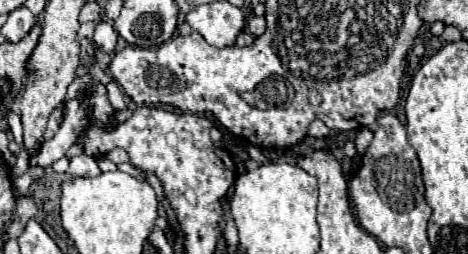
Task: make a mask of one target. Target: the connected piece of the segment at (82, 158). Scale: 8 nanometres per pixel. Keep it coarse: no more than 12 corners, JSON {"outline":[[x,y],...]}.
{"outline":[[78,155],[70,159],[68,175],[96,177],[100,167],[94,157]]}

